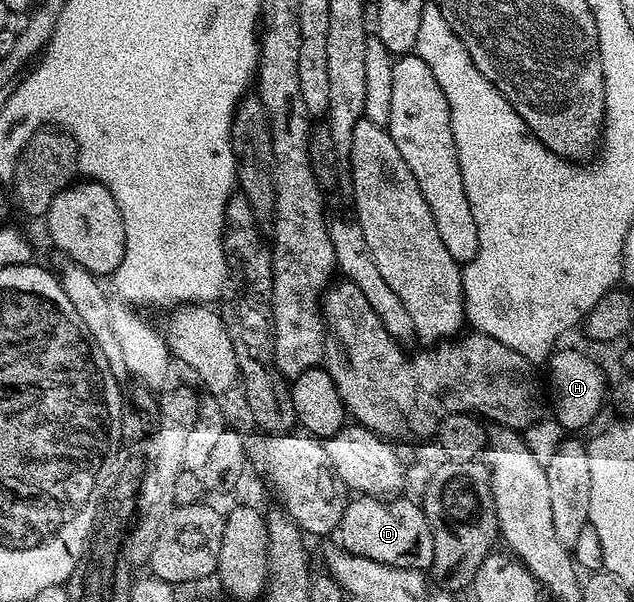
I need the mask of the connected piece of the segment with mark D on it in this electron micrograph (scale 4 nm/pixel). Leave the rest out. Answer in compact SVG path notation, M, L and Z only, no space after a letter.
M358 495L343 510L340 547L346 552L383 562L387 566L429 570L433 567L435 542L425 512L416 499Z

